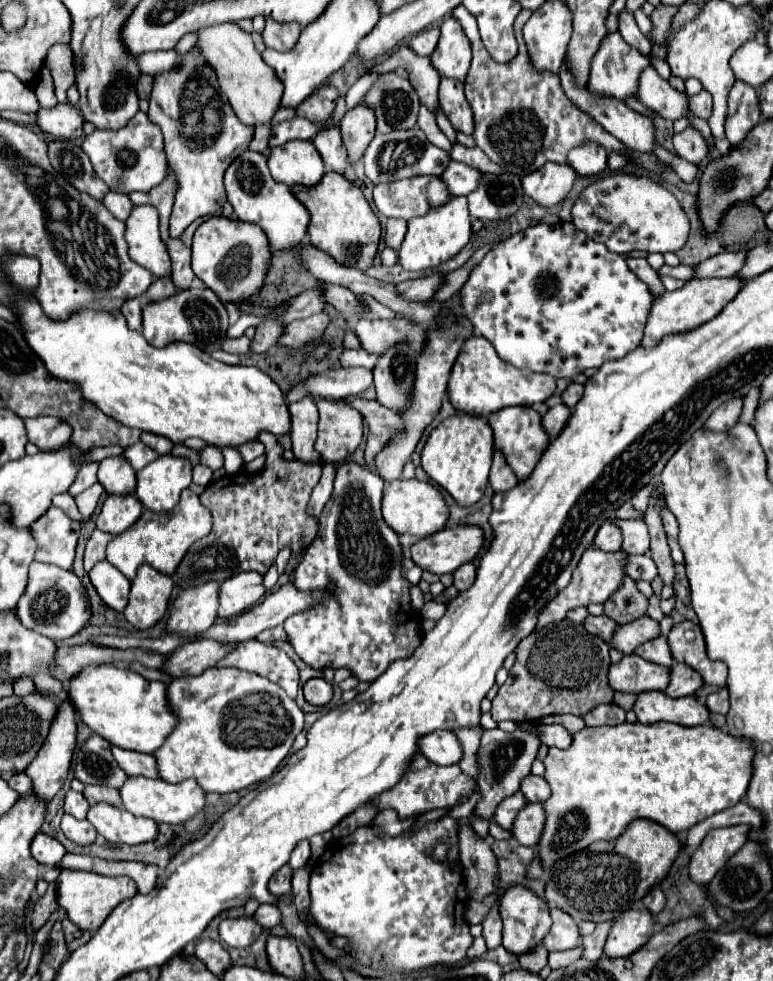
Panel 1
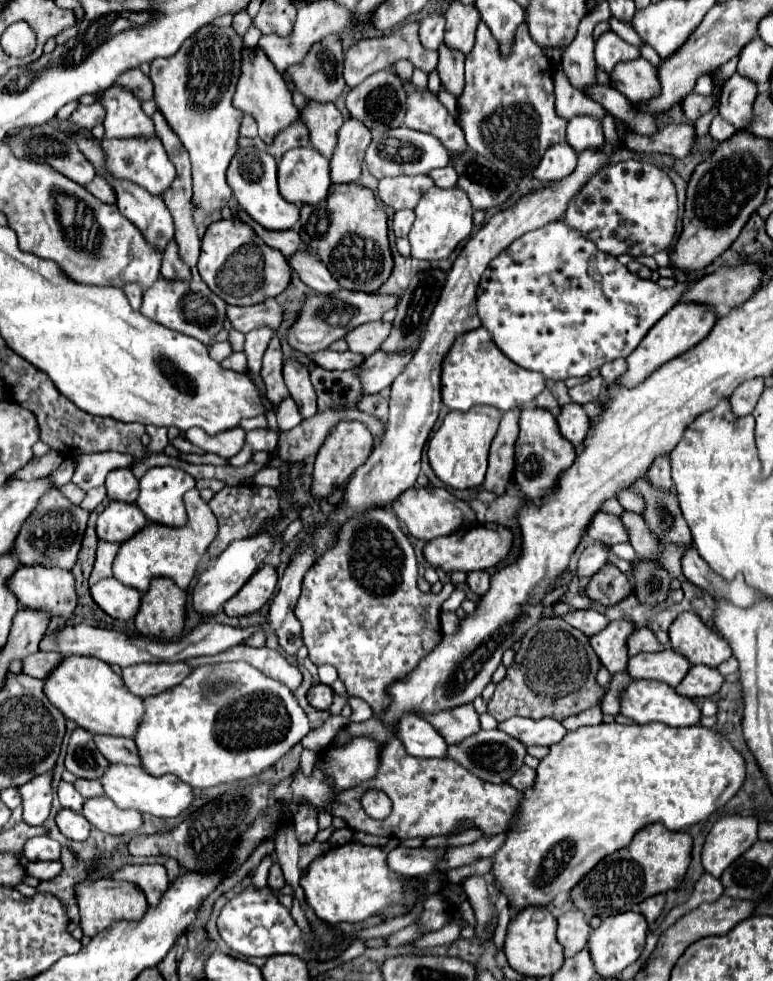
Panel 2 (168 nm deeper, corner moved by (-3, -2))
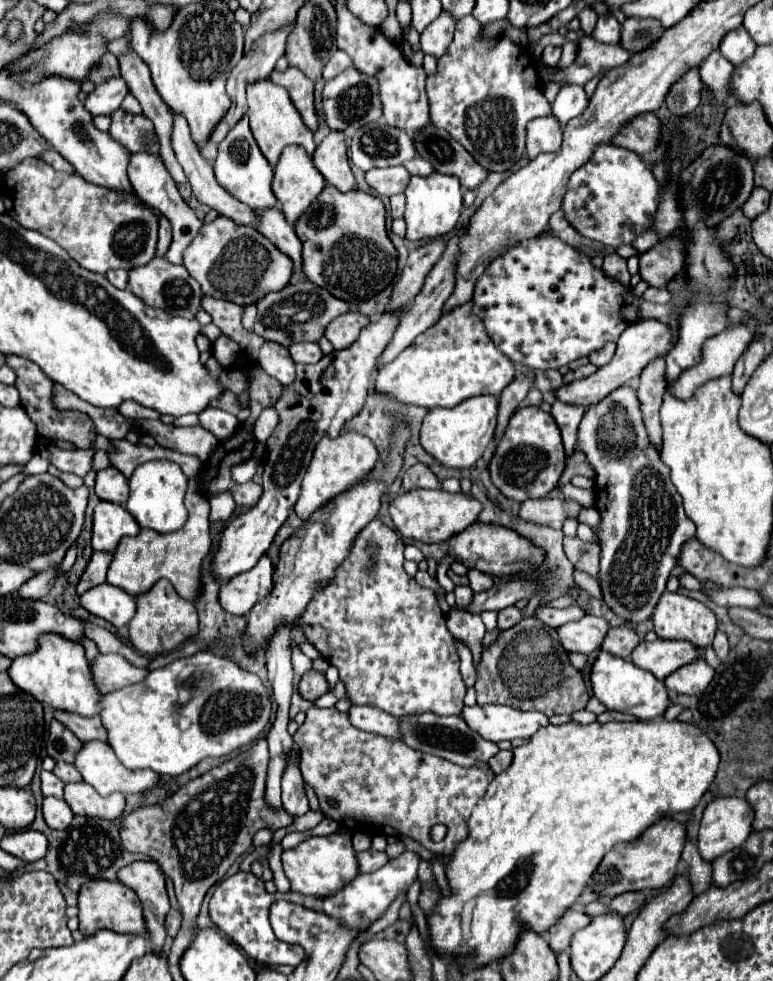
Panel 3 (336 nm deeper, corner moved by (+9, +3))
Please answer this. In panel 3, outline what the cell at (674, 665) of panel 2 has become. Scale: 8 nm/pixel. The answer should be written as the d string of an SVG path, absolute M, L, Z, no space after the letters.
M656 639L654 643L642 641L632 653L634 665L650 671L656 679L664 679L676 669L702 657L702 651L690 641L666 641Z

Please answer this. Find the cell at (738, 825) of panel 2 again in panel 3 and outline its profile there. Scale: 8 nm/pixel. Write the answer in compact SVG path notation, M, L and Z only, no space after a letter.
M716 797L714 801L710 801L708 807L704 809L704 817L698 831L698 849L702 859L714 861L716 857L742 845L752 831L752 817L754 817L754 811L750 803L742 797Z

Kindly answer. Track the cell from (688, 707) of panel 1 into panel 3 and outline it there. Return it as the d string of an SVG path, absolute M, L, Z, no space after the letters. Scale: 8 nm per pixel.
M600 651L596 661L590 667L590 683L596 699L606 705L606 709L620 711L620 713L630 713L636 715L642 721L662 717L666 707L670 705L666 685L658 681L650 671L644 671L636 667L632 661L626 661L622 657L610 655L606 651Z

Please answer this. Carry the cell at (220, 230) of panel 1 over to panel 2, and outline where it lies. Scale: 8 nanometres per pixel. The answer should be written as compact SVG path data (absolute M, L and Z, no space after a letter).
M232 218L212 222L202 238L198 274L208 284L208 288L218 294L230 306L252 306L256 302L264 302L266 298L274 298L286 290L292 268L286 258L278 254L278 250L266 246L262 238L252 230L250 224Z

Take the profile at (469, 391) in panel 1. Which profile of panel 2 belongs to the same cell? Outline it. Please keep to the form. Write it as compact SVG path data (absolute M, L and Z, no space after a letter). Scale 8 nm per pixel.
M478 328L474 332L466 332L456 338L450 356L446 356L442 364L442 402L450 410L466 412L472 406L494 406L500 412L508 412L514 408L532 402L546 388L546 378L538 372L524 370L506 358L496 344L492 342L486 328Z

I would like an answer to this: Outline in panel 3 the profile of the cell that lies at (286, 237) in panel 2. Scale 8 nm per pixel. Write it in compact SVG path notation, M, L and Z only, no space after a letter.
M174 115L174 127L172 127L172 135L170 135L170 141L172 141L172 149L174 149L174 155L176 155L176 161L182 165L190 185L192 185L192 191L196 195L196 199L212 209L216 209L220 215L236 221L236 223L242 223L242 225L250 225L250 227L256 227L258 225L258 215L254 211L248 209L248 205L242 205L238 199L234 199L214 177L214 169L212 165L202 159L200 155L200 149L198 145L192 141L192 135L190 135L190 129L188 129L188 123L182 115Z

